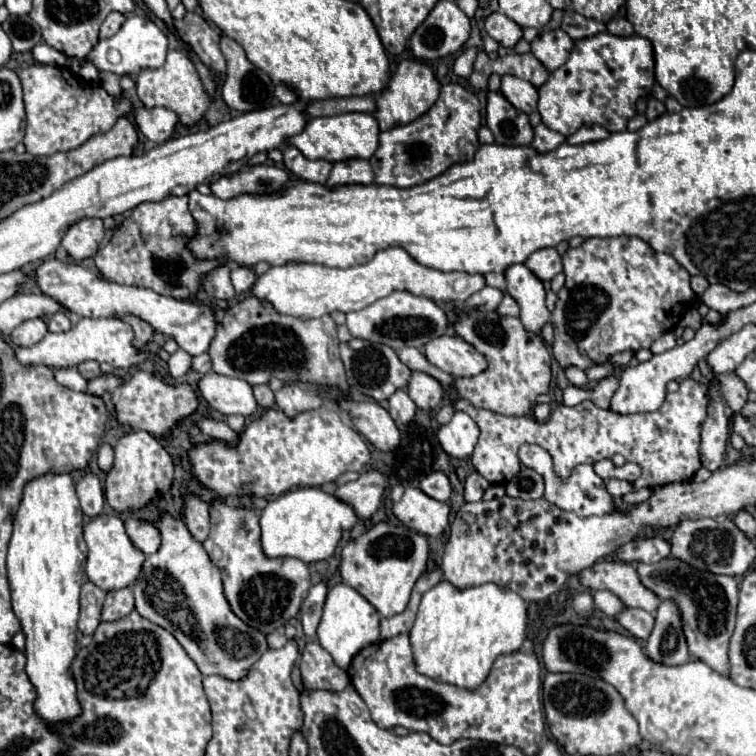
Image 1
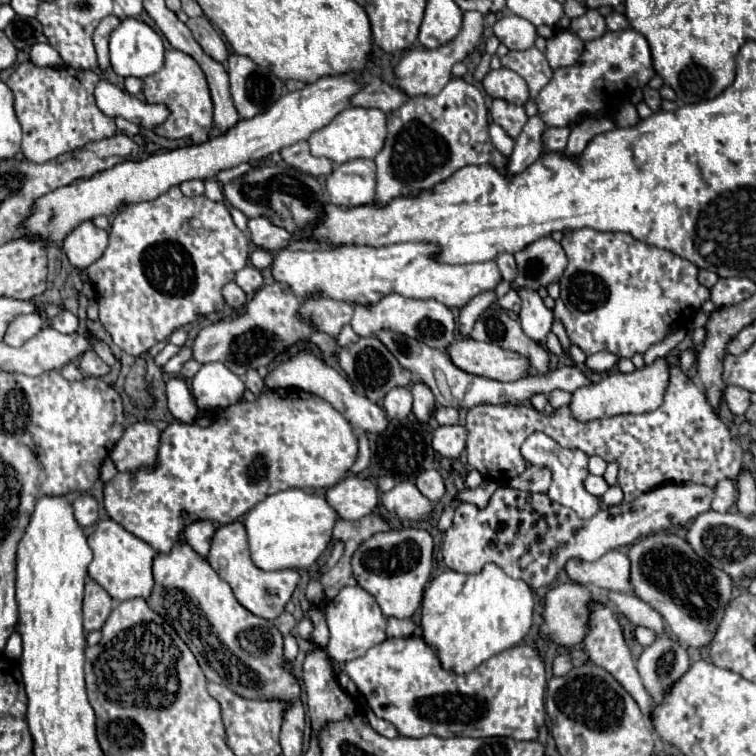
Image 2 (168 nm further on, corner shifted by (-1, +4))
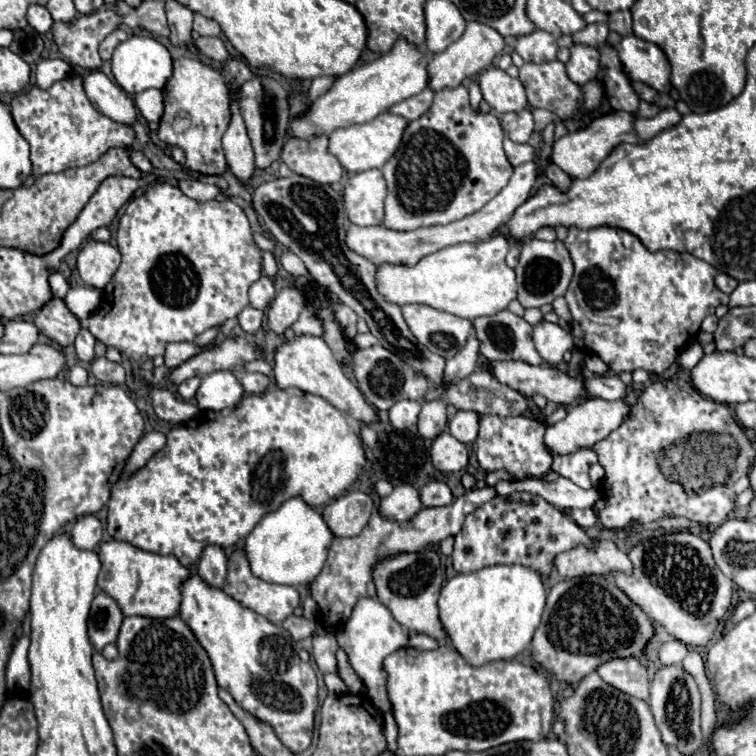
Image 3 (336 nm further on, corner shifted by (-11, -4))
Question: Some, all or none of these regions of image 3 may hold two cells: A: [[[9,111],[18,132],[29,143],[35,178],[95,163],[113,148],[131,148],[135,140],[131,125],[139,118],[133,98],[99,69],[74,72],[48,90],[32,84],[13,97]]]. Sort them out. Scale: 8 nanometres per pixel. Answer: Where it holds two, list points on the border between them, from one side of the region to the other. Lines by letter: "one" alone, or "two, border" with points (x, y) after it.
A: two, border (80, 73), (80, 82), (88, 100), (102, 114), (130, 126)

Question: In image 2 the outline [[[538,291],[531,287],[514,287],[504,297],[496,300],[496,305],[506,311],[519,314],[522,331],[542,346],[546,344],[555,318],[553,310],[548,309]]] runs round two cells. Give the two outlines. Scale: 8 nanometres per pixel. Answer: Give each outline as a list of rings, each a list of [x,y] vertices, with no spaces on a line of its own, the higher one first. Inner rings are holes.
[[[514,287],[518,298],[521,299],[521,311],[519,318],[524,334],[534,339],[542,346],[546,344],[548,335],[553,326],[555,318],[553,310],[548,309],[538,291],[531,287]]]
[[[512,288],[504,297],[500,297],[496,300],[496,305],[500,306],[506,311],[513,311],[519,314],[521,311],[521,299],[518,298],[518,294],[515,289]]]

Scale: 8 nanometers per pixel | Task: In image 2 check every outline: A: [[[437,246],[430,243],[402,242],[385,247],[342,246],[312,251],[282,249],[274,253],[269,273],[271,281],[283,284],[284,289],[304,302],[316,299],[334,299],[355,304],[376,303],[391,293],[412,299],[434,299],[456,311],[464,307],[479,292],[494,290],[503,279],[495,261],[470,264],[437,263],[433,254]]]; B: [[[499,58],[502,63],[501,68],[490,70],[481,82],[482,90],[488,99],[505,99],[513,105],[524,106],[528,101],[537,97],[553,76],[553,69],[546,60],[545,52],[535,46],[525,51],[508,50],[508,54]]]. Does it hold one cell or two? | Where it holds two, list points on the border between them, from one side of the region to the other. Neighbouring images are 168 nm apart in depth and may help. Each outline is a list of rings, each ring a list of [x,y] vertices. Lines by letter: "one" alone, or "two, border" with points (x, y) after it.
A: one
B: two, border (501, 67), (506, 66), (514, 70), (527, 85), (529, 95), (532, 98)

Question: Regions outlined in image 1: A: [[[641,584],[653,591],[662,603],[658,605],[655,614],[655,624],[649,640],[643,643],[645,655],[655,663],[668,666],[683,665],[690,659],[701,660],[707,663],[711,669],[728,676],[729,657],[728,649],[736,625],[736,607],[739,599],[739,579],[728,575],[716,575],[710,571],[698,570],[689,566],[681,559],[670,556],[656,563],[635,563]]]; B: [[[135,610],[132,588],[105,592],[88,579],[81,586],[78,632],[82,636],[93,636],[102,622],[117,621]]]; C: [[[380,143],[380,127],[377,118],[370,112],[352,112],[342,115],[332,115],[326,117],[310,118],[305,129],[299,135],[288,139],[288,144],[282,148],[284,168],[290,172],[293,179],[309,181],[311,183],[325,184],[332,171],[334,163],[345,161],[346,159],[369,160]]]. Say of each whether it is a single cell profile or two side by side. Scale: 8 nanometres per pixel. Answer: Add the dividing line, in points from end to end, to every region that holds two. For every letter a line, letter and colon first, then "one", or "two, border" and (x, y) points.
A: two, border (662, 600), (670, 599), (678, 608), (680, 624), (691, 658)
B: two, border (107, 592), (100, 612), (100, 619), (102, 621)
C: two, border (287, 145), (293, 144), (307, 158), (328, 160), (332, 164)

